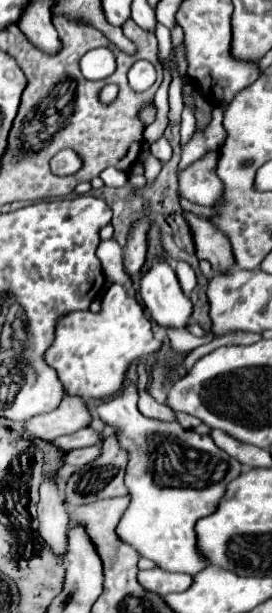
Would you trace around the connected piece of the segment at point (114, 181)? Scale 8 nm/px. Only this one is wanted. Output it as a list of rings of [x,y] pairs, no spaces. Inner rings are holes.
[[[108,167],[99,175],[107,187],[121,187],[127,183],[127,174],[114,167]]]

